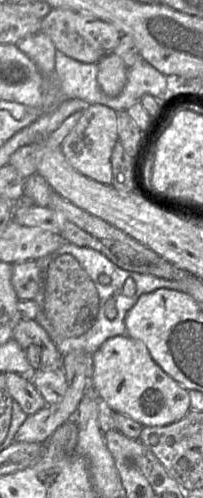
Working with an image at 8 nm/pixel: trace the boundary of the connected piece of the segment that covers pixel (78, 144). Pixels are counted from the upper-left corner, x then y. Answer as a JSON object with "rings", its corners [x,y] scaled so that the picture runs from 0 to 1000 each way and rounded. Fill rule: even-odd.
{"rings":[[[443,209],[315,277],[300,299],[330,323],[384,345],[502,369],[552,371],[547,311],[581,283],[576,225],[517,211]]]}

